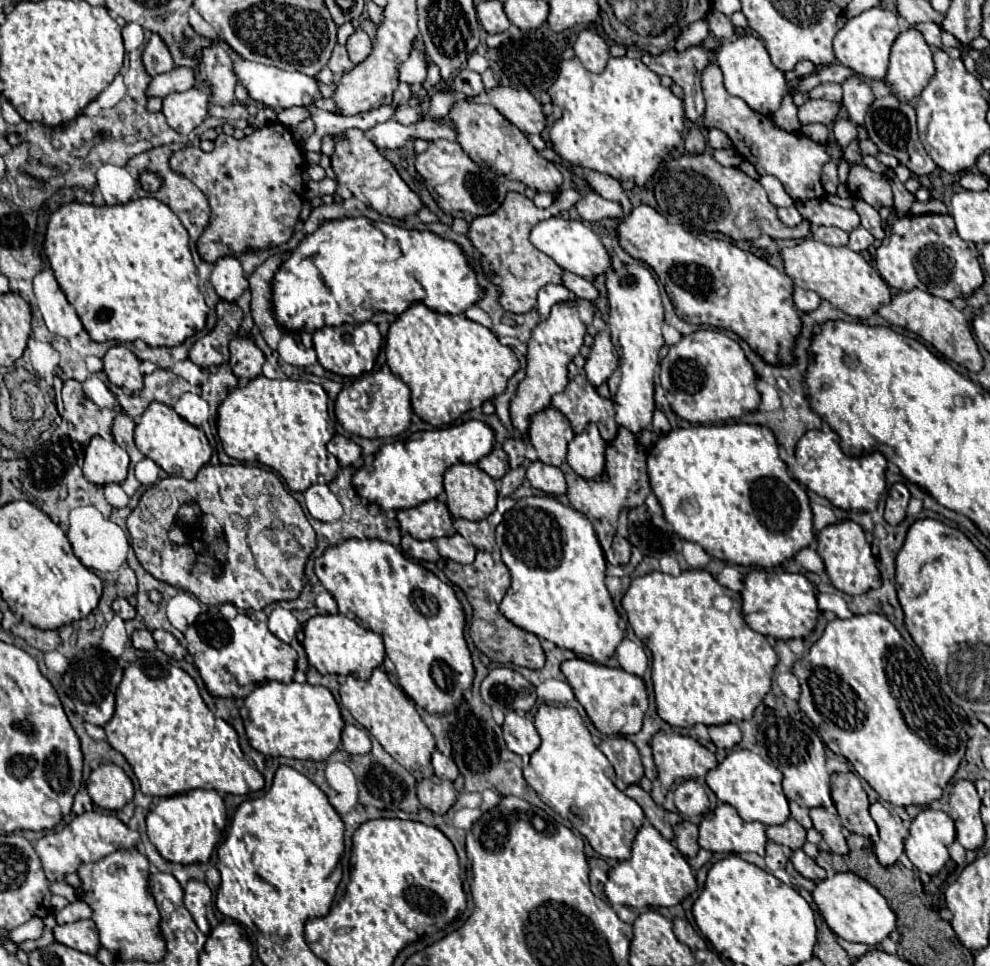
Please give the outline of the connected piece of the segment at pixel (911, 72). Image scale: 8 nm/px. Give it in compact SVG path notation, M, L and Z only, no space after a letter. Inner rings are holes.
M915 28L899 34L891 48L891 62L887 72L891 92L899 100L913 100L921 94L933 74L933 52L923 34Z

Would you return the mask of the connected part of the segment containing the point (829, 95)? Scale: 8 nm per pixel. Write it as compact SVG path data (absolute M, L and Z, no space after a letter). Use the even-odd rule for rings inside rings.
M823 82L821 86L815 86L809 92L809 98L825 98L825 100L841 100L841 84L835 82Z

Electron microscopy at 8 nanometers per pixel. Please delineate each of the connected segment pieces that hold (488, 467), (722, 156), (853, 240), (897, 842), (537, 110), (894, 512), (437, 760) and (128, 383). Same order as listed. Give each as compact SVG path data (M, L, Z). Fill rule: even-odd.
M493 448L485 458L477 462L481 470L485 470L491 478L501 478L509 470L509 458L503 448Z
M733 149L715 150L714 158L717 162L726 167L739 167L743 160Z
M859 226L859 228L855 228L855 230L849 234L849 244L847 244L847 248L851 248L853 252L863 252L863 250L867 250L873 242L875 242L875 238L871 236L871 232L867 232L863 226Z
M879 802L871 804L871 816L877 824L880 840L874 846L874 852L883 866L891 866L903 854L903 840L909 834L901 818L891 814Z
M499 86L471 100L481 104L493 104L523 134L541 134L541 130L545 128L545 114L541 110L541 104L529 92Z
M893 484L887 492L887 499L884 509L884 520L887 520L891 526L897 526L907 512L909 503L909 490L905 484Z
M439 750L433 752L433 758L431 758L431 764L433 764L433 770L437 778L445 778L445 780L455 780L459 776L459 770L452 757L443 756Z
M123 344L113 346L103 356L103 372L107 374L109 382L129 390L143 388L143 374L139 372L139 358Z

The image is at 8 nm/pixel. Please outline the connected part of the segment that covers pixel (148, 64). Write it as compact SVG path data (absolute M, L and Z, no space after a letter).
M153 34L151 40L147 42L145 52L143 52L143 64L145 64L145 70L151 76L169 72L175 66L173 64L173 58L169 54L169 48L165 46L165 42L161 42L161 36L159 34Z

